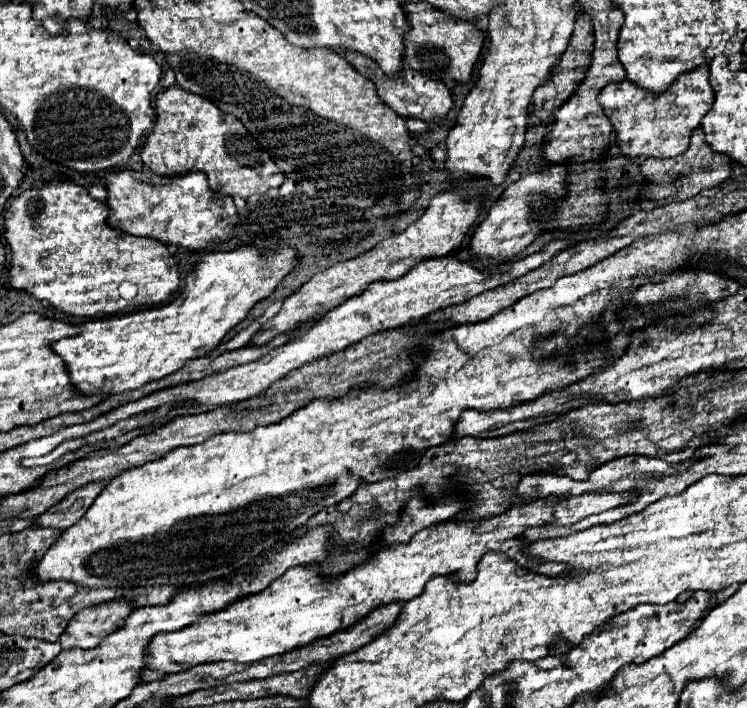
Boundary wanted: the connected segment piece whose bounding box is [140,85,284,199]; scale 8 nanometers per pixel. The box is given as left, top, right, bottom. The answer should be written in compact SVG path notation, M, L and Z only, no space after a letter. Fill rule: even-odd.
M172 85L156 97L156 123L148 133L142 153L144 165L160 177L176 177L190 171L204 171L210 189L220 195L248 199L254 193L268 193L282 185L284 175L276 169L276 163L258 141L240 125L240 121L228 113L222 113L212 101L188 93L178 85ZM256 167L262 169L246 169Z

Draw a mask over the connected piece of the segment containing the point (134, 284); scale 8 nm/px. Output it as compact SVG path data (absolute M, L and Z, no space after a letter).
M48 183L22 191L4 213L6 241L12 251L10 283L28 291L40 301L48 301L56 309L74 317L98 317L114 313L132 313L138 309L154 309L178 291L180 271L168 247L156 239L134 237L108 227L108 205L90 197L86 187L76 183Z

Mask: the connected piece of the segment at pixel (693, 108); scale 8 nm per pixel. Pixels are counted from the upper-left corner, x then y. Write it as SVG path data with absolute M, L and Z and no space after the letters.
M708 63L682 73L664 93L646 91L630 79L624 79L604 87L598 95L598 101L618 133L620 149L624 155L676 157L686 151L692 129L700 125L700 119L710 111L714 103L714 93L708 83Z

